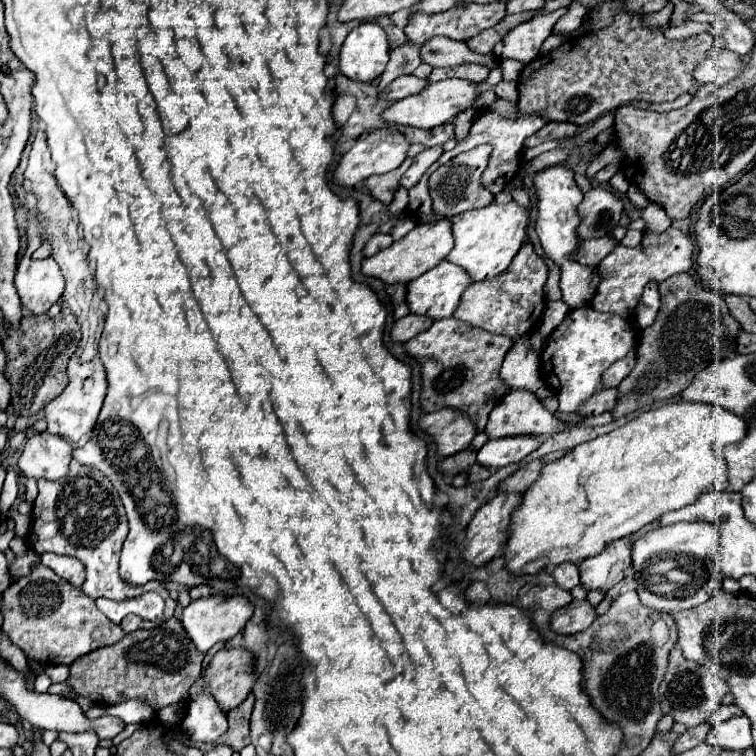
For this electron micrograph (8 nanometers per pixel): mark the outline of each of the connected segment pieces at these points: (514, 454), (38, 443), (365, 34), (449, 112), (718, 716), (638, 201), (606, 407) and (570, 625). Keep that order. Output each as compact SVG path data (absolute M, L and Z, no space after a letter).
M513 436L489 440L477 452L477 464L485 468L503 468L507 464L523 460L529 452L533 452L543 442L541 436Z
M49 432L33 434L27 438L19 458L19 472L35 480L59 480L69 472L71 450L71 444L61 436L53 436Z
M363 22L353 28L339 52L339 72L355 82L373 82L381 76L387 62L387 34L373 22Z
M447 78L443 82L435 82L429 84L423 92L415 94L415 96L407 96L399 102L393 102L391 108L387 108L381 118L389 124L399 124L399 126L411 126L411 128L435 128L439 124L445 124L447 120L455 118L459 112L471 108L471 104L475 102L479 86L471 84L469 80L457 80L457 78Z
M721 704L717 710L715 710L715 714L709 718L709 722L711 722L711 726L715 726L715 724L721 724L723 720L729 720L729 718L735 718L735 716L741 716L743 712L735 706L735 704L731 704L731 706L725 706L725 704Z
M631 186L629 188L629 192L627 192L627 198L637 206L637 208L645 208L647 204L649 204L649 200L647 200L647 196L637 188L637 186Z
M615 388L599 390L599 392L595 392L595 396L591 396L591 400L587 400L581 416L595 416L595 414L609 412L615 406L615 400L617 400L617 390Z
M573 600L571 604L559 608L551 616L551 630L557 634L577 634L591 626L595 620L595 610L589 606L587 600Z

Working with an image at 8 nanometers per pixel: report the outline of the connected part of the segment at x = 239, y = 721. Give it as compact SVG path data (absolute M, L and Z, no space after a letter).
M253 692L245 698L243 704L239 704L239 708L233 708L231 712L227 712L227 718L229 718L229 728L225 732L225 742L241 742L241 748L251 744L251 738L249 738L249 716L251 716L251 710L253 710L253 702L255 702L255 696Z

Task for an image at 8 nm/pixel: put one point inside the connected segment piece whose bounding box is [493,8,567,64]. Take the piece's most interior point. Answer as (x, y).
(521, 43)

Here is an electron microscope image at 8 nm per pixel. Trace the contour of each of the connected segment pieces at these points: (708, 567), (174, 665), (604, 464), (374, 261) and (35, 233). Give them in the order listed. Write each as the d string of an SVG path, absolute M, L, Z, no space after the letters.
M679 522L645 532L631 544L637 594L641 602L667 614L691 610L707 602L723 582L719 562L715 560L717 550L719 530L707 522Z
M177 616L163 622L153 630L135 630L121 642L105 648L97 648L87 656L75 660L69 668L67 684L77 696L91 698L95 704L119 704L131 698L147 700L155 710L163 706L183 702L189 698L189 690L201 676L203 654L187 636Z
M681 400L647 410L621 428L573 448L563 458L545 464L539 480L523 492L523 504L519 504L519 512L511 518L511 540L507 540L507 548L503 552L505 568L513 576L523 576L535 574L549 564L579 564L589 556L597 556L605 544L641 530L665 512L691 504L701 492L727 488L727 464L715 454L713 444L721 438L725 444L737 442L745 436L745 432L745 420L733 412L711 404Z
M447 218L433 222L433 224L423 224L415 226L405 238L393 242L389 248L377 252L371 258L365 258L361 264L361 274L379 278L385 284L407 284L433 266L437 266L453 248L453 234L451 234L451 222Z
M26 193L24 198L25 205L29 208L29 217L31 222L28 228L27 235L27 250L19 268L17 268L17 274L15 274L15 288L19 292L19 298L21 298L21 304L31 312L31 314L45 314L51 304L59 302L61 294L63 294L63 276L61 276L61 270L57 266L57 262L53 258L45 258L45 260L33 260L32 254L41 244L39 223L35 218L35 206L37 204L37 198L34 194Z

